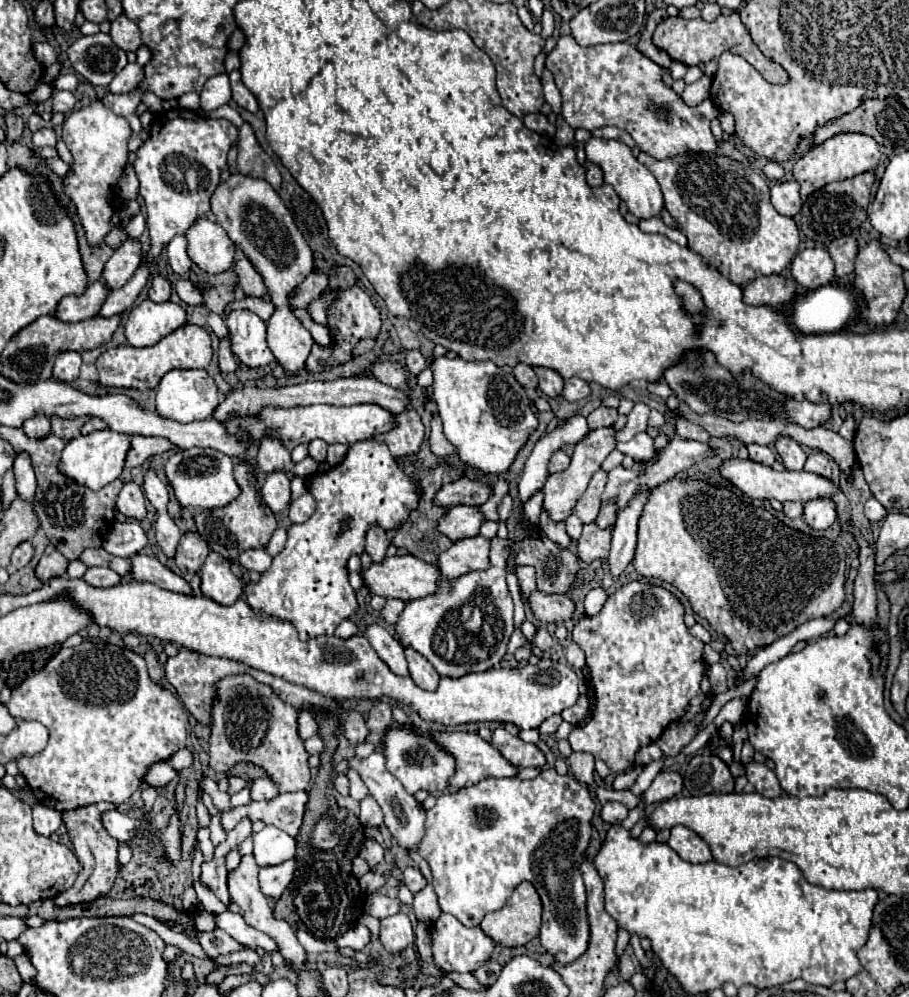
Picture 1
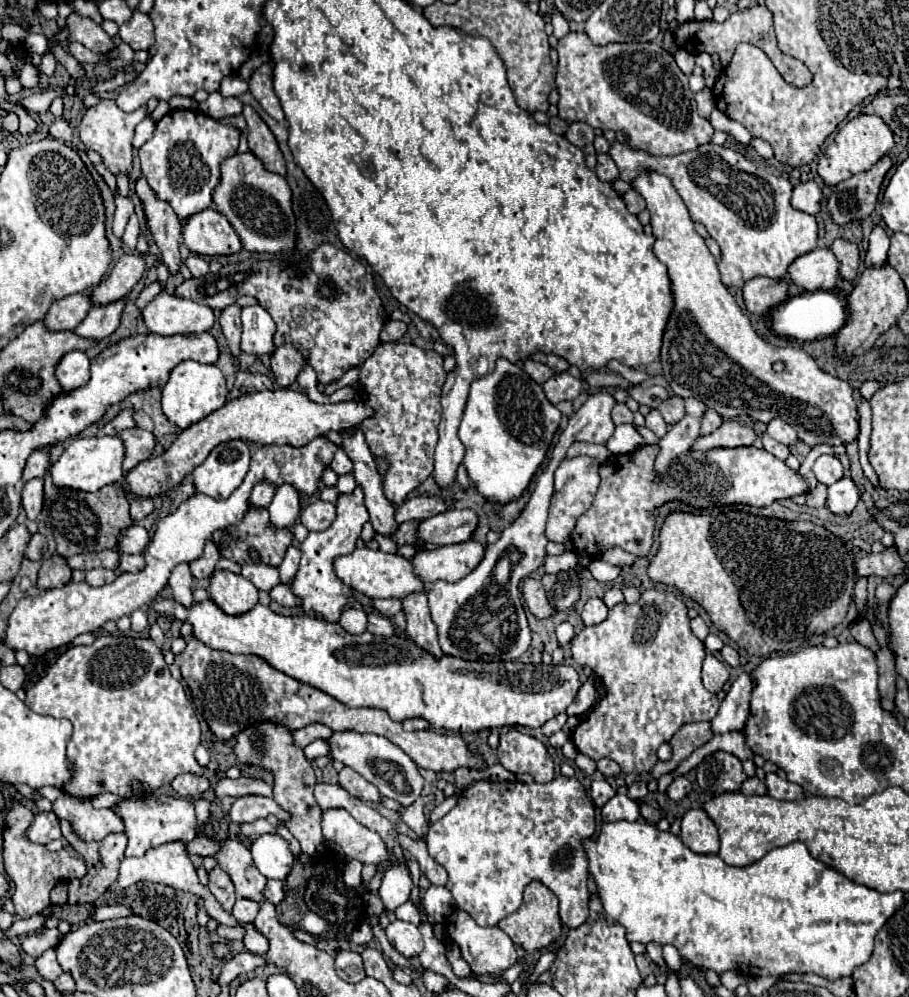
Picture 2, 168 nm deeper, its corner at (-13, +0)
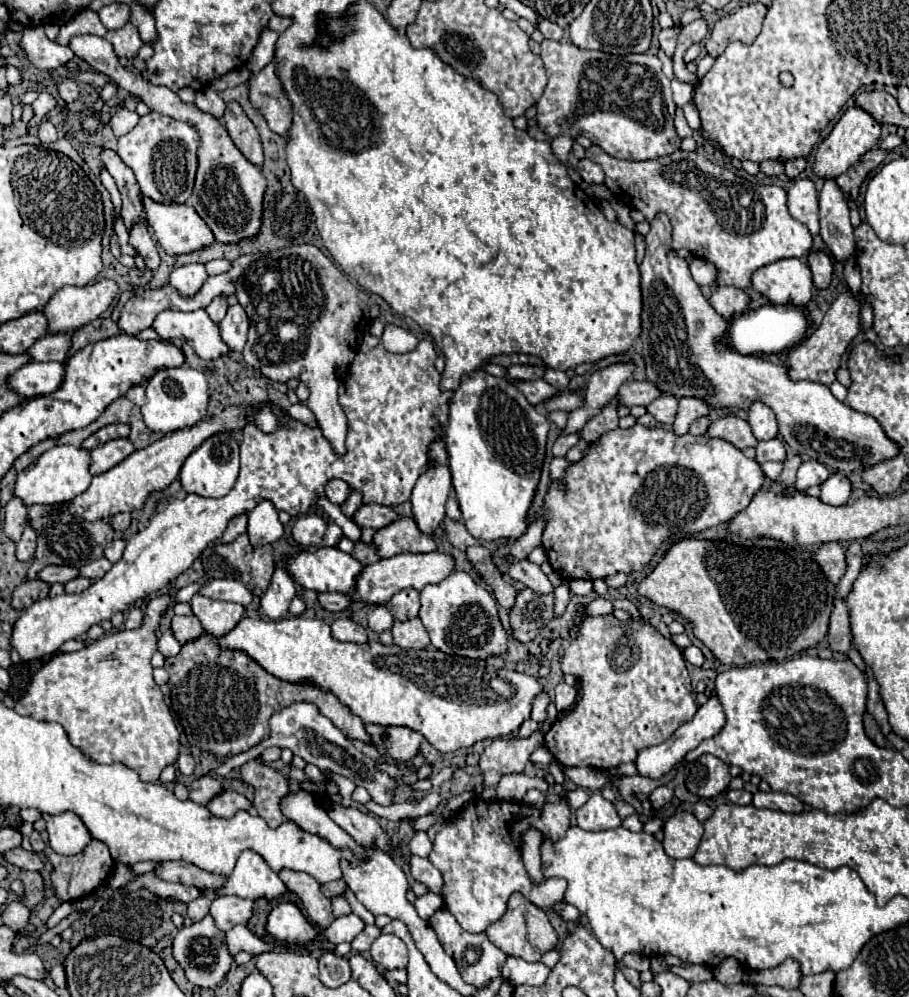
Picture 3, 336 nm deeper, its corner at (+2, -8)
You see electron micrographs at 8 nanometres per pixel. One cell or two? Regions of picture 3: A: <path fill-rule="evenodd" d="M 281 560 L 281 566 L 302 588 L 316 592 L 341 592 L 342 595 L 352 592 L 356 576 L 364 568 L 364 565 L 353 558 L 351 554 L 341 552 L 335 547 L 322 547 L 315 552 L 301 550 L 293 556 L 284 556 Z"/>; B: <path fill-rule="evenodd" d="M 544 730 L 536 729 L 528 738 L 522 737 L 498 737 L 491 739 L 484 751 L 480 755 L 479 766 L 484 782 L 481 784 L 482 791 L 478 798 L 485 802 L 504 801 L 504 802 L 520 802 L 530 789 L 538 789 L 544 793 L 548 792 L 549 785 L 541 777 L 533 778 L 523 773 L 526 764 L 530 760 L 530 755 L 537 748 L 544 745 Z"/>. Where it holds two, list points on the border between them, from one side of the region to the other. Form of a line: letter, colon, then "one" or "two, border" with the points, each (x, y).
A: one
B: two, border (522, 773), (505, 773), (499, 779), (496, 787), (497, 800)

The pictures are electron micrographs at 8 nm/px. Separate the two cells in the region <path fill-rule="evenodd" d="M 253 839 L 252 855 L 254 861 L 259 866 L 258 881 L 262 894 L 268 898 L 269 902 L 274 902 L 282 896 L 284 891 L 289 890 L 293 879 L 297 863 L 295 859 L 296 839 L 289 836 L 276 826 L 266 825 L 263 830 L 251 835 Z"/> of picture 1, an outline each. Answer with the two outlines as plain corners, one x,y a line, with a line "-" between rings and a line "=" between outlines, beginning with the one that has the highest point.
266,825
263,830
251,835
252,855
259,867
276,866
295,857
296,839
276,826
=
295,857
276,866
259,867
260,890
269,902
278,900
284,891
289,890
293,879
295,879
296,869

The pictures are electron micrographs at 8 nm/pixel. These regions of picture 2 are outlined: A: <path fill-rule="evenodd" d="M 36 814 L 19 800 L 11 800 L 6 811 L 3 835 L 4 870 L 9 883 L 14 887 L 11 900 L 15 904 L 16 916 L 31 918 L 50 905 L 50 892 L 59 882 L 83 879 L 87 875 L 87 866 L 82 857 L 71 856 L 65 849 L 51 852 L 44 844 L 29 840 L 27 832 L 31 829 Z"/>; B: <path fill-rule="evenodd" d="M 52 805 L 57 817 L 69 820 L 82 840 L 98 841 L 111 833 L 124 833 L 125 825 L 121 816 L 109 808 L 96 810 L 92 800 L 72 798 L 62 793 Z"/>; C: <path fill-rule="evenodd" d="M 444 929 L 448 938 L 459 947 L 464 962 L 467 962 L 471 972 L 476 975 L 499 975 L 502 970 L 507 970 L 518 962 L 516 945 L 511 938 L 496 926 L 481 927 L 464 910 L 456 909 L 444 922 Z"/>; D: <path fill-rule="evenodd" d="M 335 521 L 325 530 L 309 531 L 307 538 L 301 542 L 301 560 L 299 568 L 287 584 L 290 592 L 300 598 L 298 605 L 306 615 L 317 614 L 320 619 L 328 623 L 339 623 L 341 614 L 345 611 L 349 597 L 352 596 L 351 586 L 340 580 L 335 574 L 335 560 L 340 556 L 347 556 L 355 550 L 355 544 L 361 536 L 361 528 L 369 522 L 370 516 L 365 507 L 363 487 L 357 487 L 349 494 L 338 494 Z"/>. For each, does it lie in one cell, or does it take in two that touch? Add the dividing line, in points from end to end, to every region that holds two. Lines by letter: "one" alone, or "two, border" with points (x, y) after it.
A: one
B: one
C: one
D: one

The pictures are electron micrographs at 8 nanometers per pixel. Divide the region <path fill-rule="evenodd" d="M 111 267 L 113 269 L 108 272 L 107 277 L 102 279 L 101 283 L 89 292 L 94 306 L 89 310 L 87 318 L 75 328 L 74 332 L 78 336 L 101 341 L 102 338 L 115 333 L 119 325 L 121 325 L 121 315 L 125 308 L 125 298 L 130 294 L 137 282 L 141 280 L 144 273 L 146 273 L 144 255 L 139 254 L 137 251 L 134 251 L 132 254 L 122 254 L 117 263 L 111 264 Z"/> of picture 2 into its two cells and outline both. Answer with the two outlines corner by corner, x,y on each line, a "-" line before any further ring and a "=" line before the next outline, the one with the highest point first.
137,251
122,254
111,267
113,269
108,272
107,277
89,292
94,305
110,304
125,299
146,273
144,255
=
122,299
110,302
110,304
94,305
89,310
87,318
75,328
74,332
83,338
93,338
100,341
106,336
111,336
121,325
125,301

